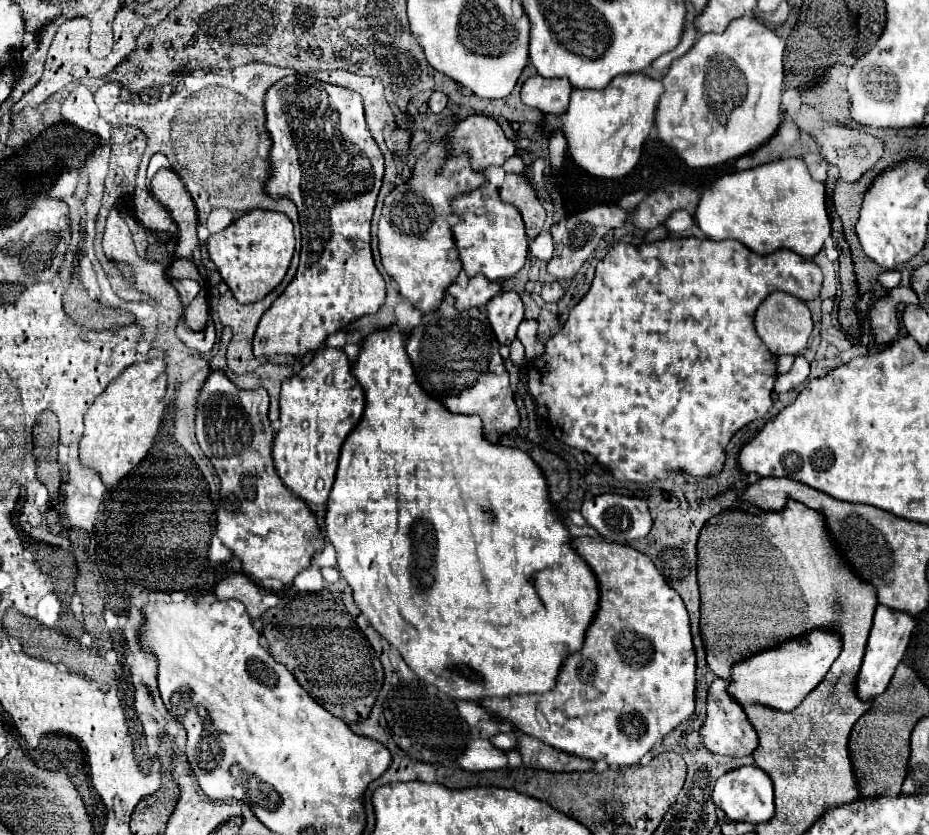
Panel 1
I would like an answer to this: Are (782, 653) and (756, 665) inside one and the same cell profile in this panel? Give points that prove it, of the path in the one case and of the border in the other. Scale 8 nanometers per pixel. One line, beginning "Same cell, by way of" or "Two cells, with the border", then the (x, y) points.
Same cell, by way of (771, 662)

